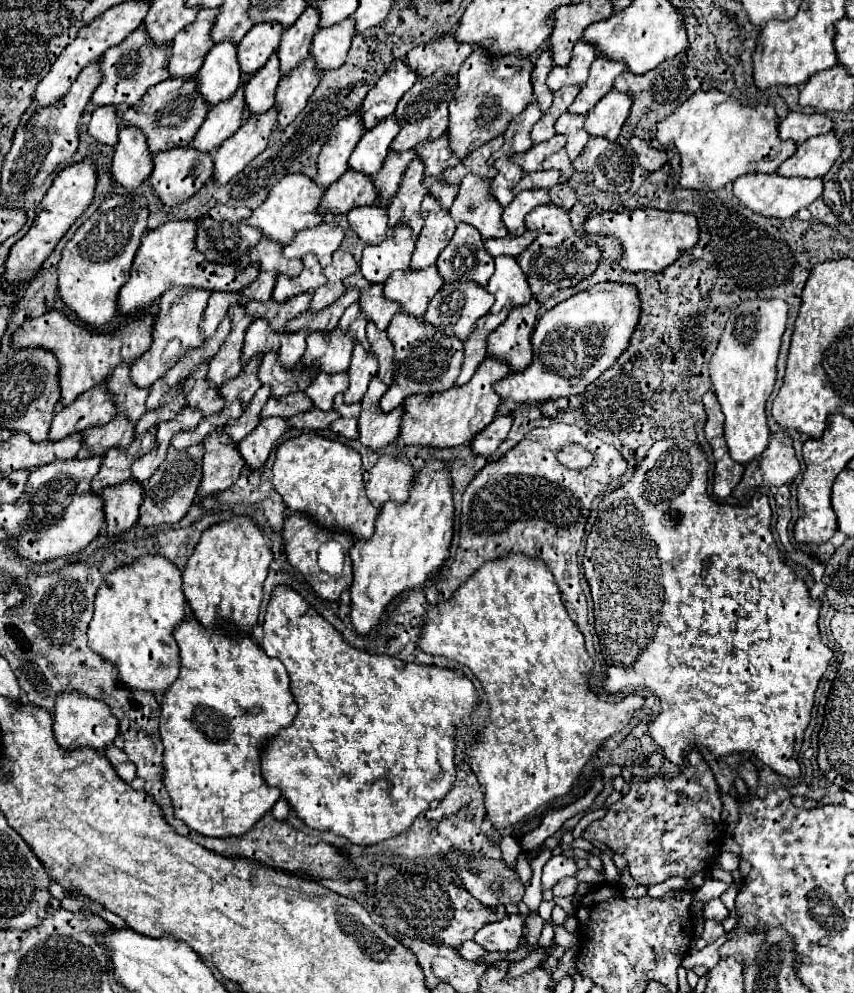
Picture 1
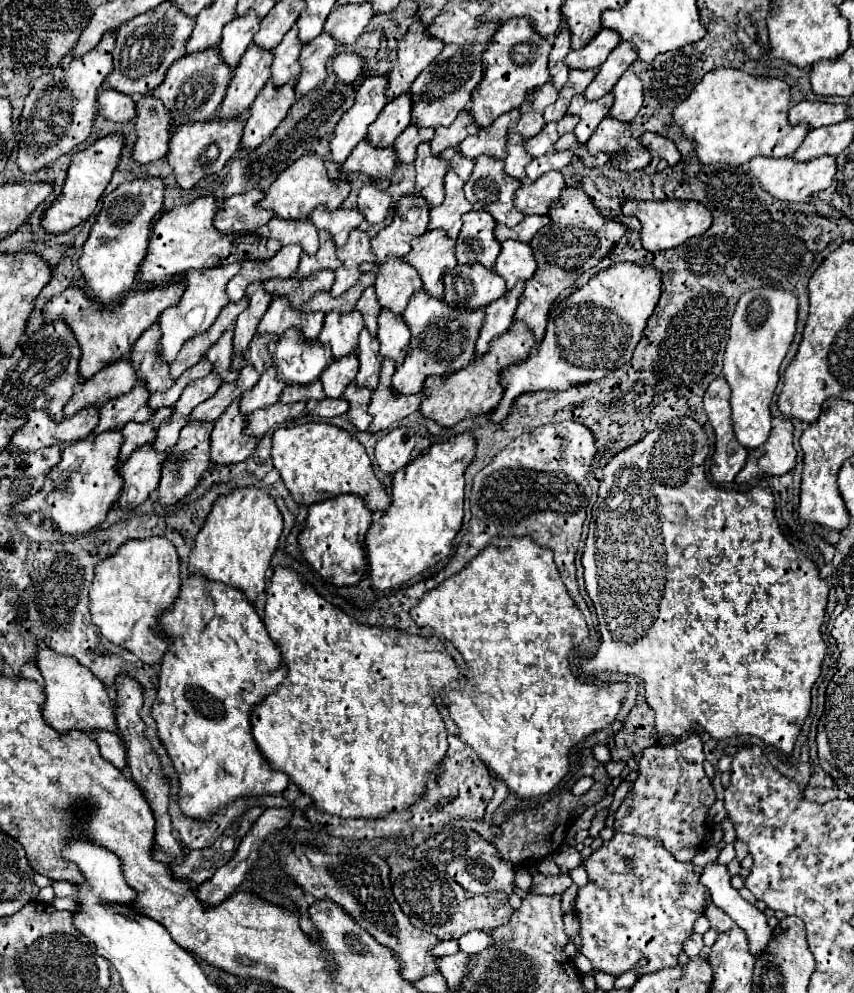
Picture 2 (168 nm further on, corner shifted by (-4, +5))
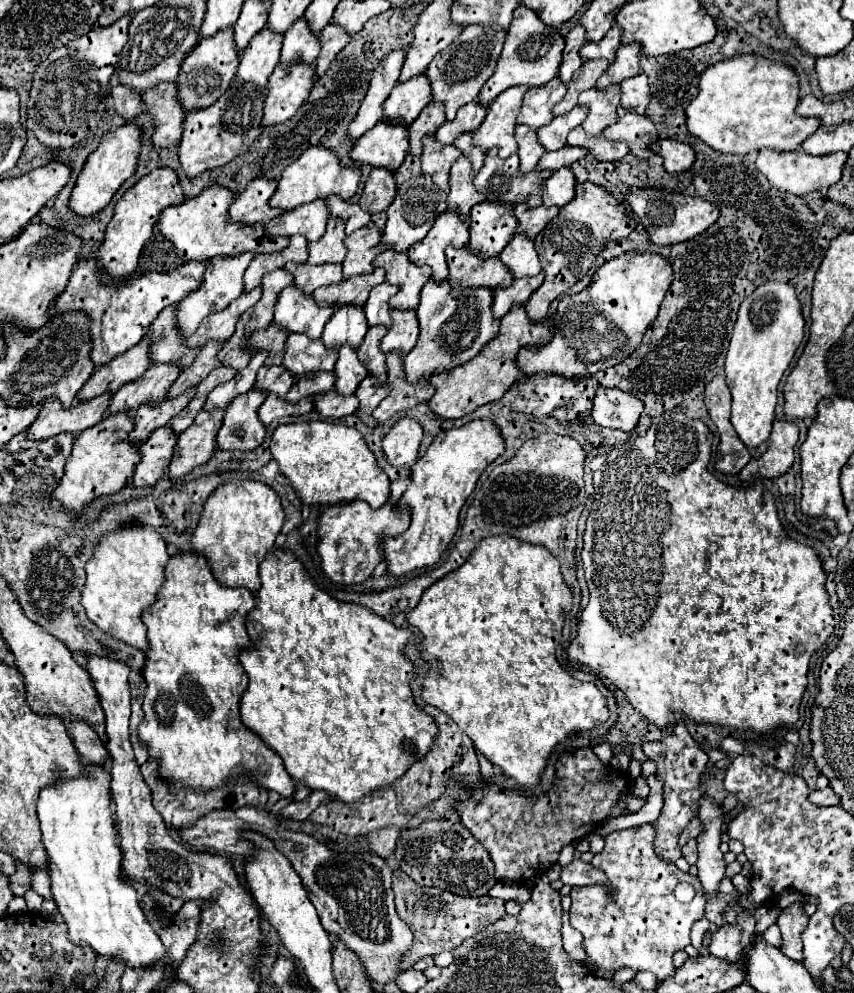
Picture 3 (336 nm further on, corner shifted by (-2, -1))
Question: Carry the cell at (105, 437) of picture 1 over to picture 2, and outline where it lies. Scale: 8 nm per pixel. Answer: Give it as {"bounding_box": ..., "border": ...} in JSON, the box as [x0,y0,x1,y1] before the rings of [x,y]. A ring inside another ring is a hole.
{"bounding_box":[92,382,152,434],"border":[[[140,382],[124,396],[110,400],[100,408],[100,422],[92,434],[100,434],[106,430],[122,430],[126,422],[146,422],[152,416],[152,410],[146,406],[148,390],[140,386]]]}

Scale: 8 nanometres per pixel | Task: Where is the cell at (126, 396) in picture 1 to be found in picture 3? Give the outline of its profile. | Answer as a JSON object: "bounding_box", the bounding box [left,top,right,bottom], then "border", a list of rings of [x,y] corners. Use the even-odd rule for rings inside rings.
{"bounding_box":[148,306,200,368],"border":[[[166,306],[160,316],[150,326],[148,336],[152,338],[150,346],[150,358],[154,364],[158,362],[178,362],[182,368],[188,368],[200,348],[188,348],[186,340],[182,338],[178,326],[176,326],[176,306]]]}

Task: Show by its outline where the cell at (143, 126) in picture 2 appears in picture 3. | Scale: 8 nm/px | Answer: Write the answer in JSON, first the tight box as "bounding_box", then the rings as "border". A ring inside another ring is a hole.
{"bounding_box":[144,82,186,148],"border":[[[160,82],[154,88],[148,88],[144,94],[144,104],[156,122],[156,132],[152,142],[156,148],[174,146],[182,138],[182,124],[186,112],[178,100],[178,84],[176,82]]]}

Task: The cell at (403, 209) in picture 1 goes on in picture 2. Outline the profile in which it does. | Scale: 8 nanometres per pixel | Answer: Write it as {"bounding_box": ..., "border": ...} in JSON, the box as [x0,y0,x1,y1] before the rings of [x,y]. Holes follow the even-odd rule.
{"bounding_box":[414,142,448,208],"border":[[[424,142],[418,146],[418,158],[414,162],[416,166],[416,194],[420,194],[430,208],[436,208],[444,200],[444,174],[448,172],[448,164],[440,162],[430,152],[430,144]]]}

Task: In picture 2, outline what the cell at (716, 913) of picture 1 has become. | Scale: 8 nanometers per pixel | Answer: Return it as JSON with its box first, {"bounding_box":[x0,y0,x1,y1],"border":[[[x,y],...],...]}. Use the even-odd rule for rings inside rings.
{"bounding_box":[700,862,772,956],"border":[[[716,862],[708,864],[700,876],[700,882],[710,890],[712,902],[748,934],[752,956],[764,950],[772,928],[768,926],[766,916],[756,906],[746,902],[738,890],[732,888],[726,866],[720,866]]]}

